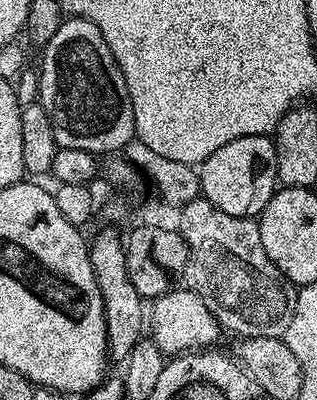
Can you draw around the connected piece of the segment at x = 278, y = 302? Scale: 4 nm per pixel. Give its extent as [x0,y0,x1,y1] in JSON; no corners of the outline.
[177,198,296,339]

